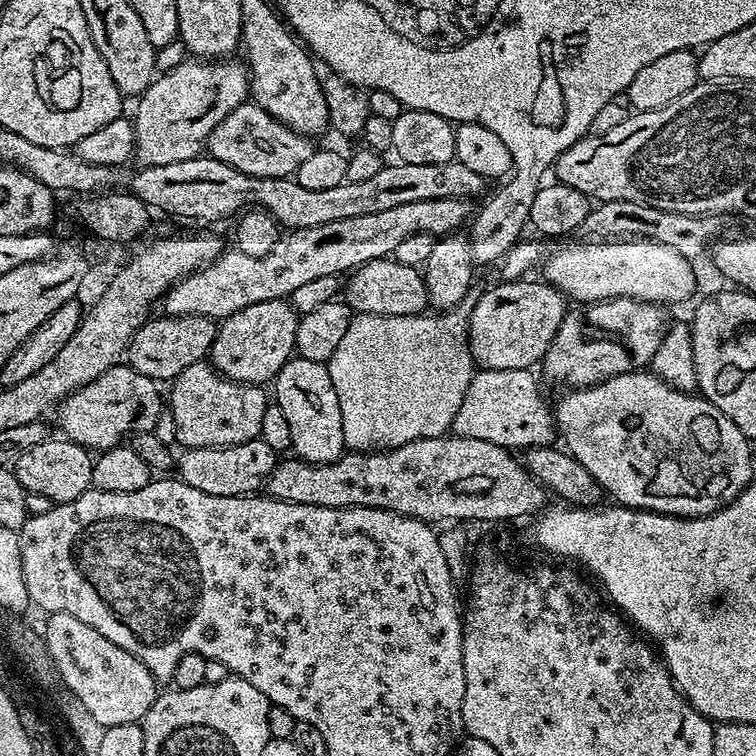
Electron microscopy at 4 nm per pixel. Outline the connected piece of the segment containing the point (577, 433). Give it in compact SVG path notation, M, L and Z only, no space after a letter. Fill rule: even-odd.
M629 370L630 372L621 371L619 374L609 376L607 380L591 386L581 387L574 390L570 396L566 397L560 405L555 405L554 415L556 417L556 427L559 435L564 436L563 447L578 462L582 462L582 466L589 474L593 476L596 483L600 485L605 493L608 492L617 500L617 505L623 506L628 510L643 510L646 512L663 512L669 518L707 518L716 512L722 512L728 504L733 504L736 497L753 483L752 480L752 448L753 445L742 434L742 430L738 430L738 426L734 426L734 422L730 422L730 418L726 418L726 414L722 414L722 410L718 410L718 406L711 404L709 400L705 400L699 394L686 396L682 392L678 392L671 383L660 379L654 372L650 370Z

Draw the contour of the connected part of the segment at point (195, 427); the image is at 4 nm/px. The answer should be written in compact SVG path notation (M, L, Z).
M211 363L186 366L171 381L171 414L176 423L176 440L189 448L229 448L257 439L262 430L262 414L266 414L270 396L263 387L242 384L219 375Z

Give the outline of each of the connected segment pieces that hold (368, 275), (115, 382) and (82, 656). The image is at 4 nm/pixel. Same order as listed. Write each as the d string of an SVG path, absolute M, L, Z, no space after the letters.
M393 257L371 259L347 275L342 298L351 306L353 313L398 317L421 315L429 305L428 291L417 269L410 264L397 262Z
M130 366L108 368L94 382L81 386L76 392L69 393L58 404L60 410L60 428L67 439L89 450L114 448L121 443L120 436L131 437L133 433L151 432L162 411L160 396L156 393L157 381L135 372Z
M50 612L45 622L45 642L51 656L51 662L63 687L68 687L80 699L79 707L88 711L98 720L104 728L118 726L119 724L134 724L143 721L152 703L158 695L158 681L151 670L143 664L134 654L130 654L122 646L114 646L110 638L102 638L94 626L86 626L86 622L74 618L74 614L65 612Z

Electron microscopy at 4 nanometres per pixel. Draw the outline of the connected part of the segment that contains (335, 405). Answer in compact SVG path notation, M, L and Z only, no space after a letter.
M293 358L287 360L274 381L274 403L282 406L286 422L290 422L291 451L310 464L332 464L345 455L342 410L327 363Z

